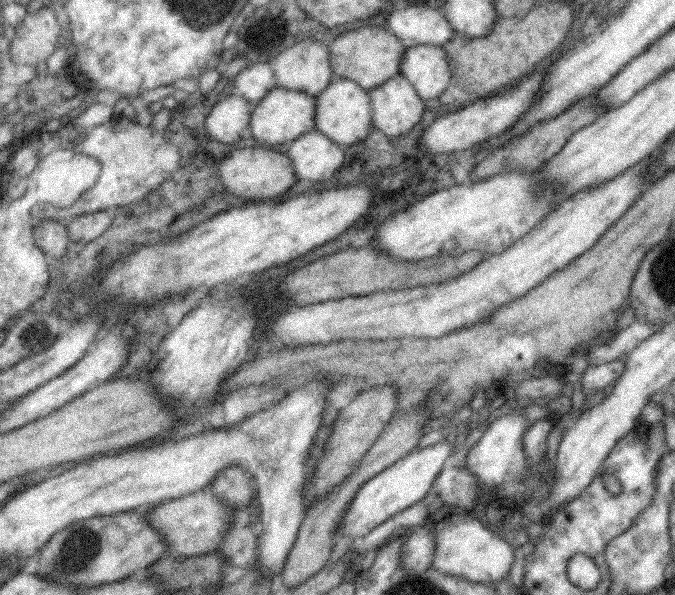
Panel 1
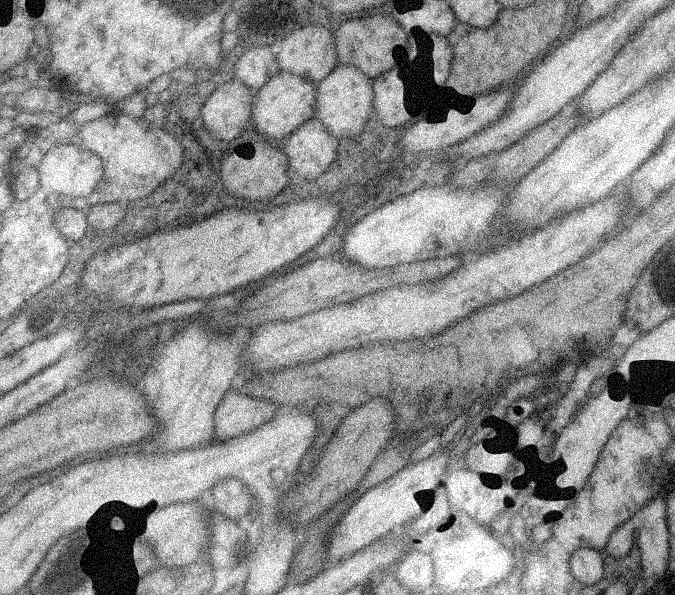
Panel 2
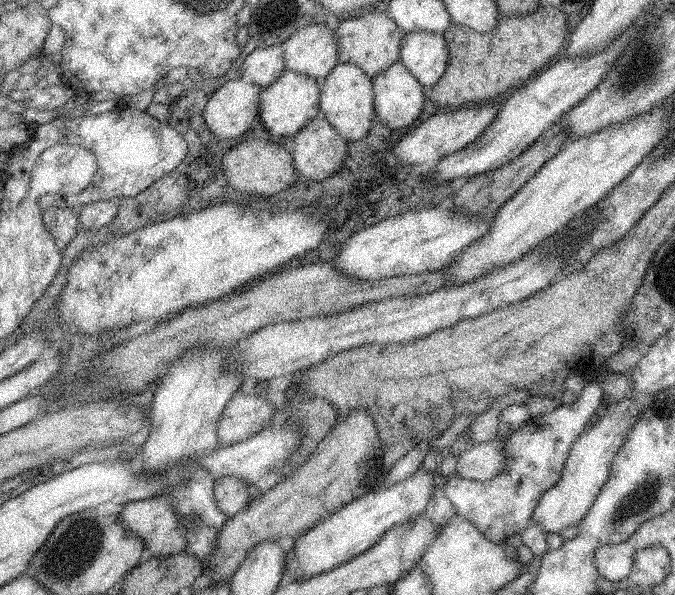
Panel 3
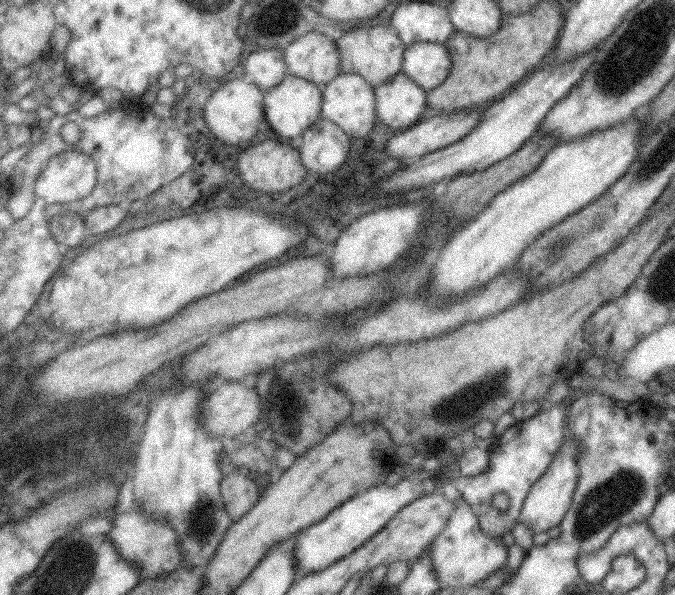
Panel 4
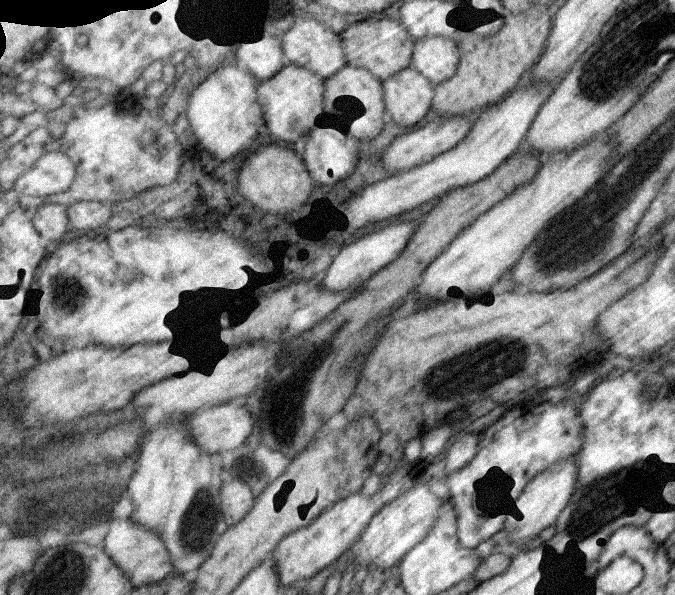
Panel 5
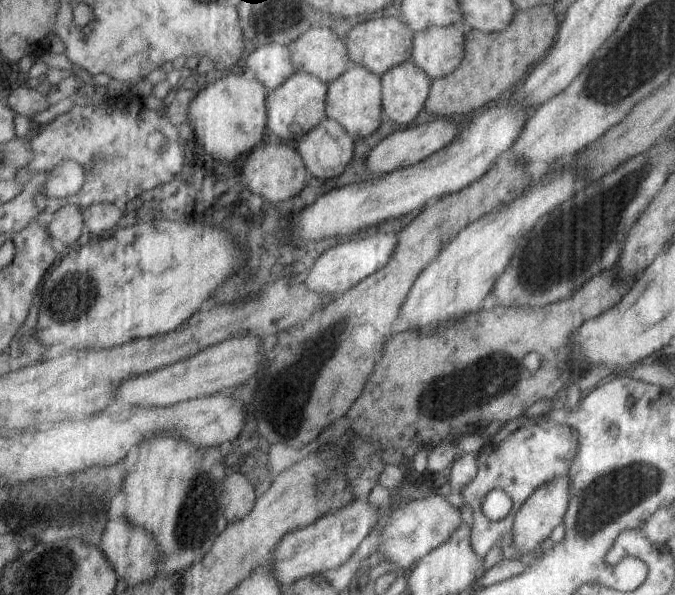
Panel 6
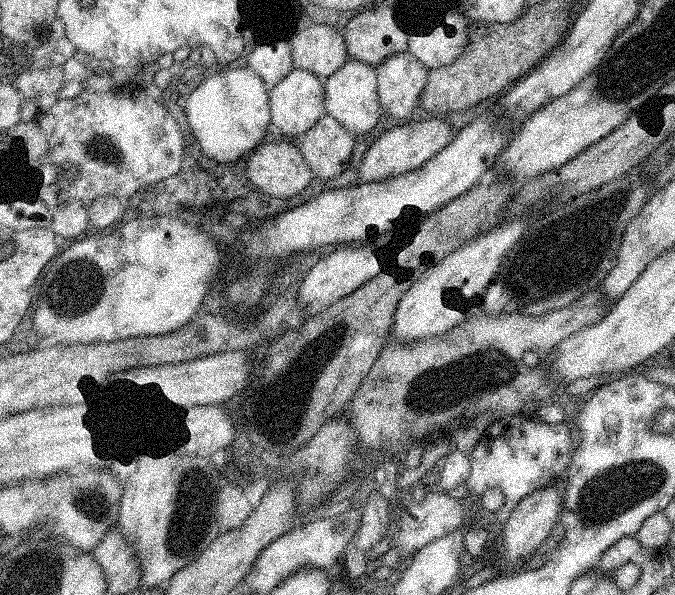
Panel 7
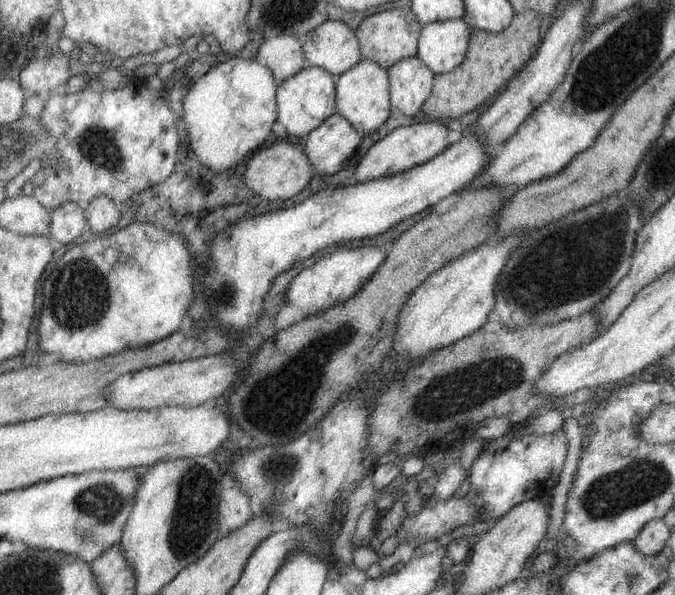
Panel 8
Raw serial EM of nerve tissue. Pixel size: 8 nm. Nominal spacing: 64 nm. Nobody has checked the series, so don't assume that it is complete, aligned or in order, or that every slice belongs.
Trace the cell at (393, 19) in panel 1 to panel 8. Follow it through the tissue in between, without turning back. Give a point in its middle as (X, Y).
(432, 4)

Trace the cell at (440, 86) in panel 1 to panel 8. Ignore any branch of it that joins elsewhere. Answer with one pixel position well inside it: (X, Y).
(443, 46)

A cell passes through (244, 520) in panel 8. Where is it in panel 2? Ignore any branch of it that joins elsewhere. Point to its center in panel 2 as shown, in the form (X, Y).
(234, 500)

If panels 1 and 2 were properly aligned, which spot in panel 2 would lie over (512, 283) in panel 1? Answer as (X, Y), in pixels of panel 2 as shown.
(505, 283)

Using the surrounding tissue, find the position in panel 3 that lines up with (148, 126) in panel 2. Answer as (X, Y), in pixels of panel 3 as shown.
(150, 123)

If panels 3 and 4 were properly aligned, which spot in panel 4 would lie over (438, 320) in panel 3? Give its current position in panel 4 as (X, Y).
(444, 324)

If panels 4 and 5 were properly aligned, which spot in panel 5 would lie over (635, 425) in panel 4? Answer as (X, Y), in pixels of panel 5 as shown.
(656, 418)

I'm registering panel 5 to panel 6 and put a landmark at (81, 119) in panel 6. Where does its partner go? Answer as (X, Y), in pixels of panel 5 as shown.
(73, 118)

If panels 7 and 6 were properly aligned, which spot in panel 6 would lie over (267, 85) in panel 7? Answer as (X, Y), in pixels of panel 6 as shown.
(269, 86)

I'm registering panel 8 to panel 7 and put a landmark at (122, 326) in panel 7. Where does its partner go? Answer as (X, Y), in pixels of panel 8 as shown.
(128, 332)

